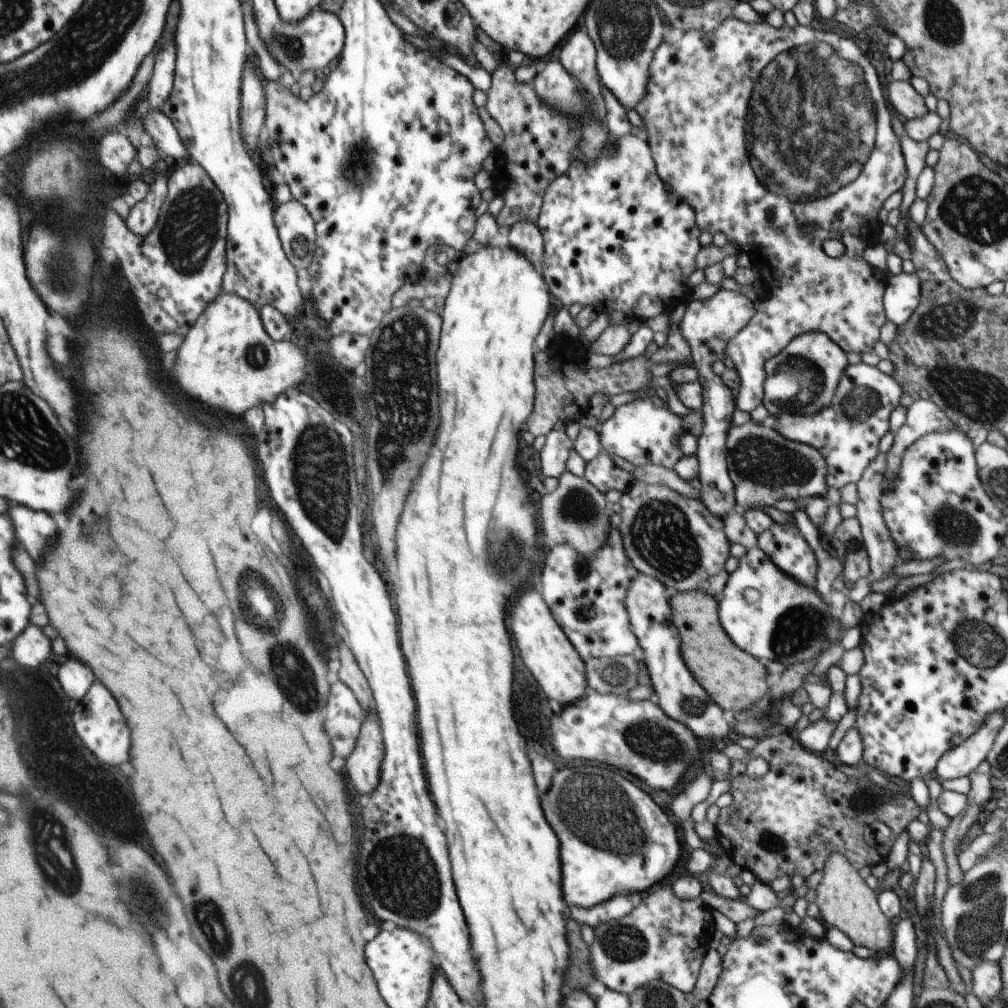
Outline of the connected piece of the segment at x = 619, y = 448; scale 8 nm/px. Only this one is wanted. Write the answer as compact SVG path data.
M656 394L646 395L620 408L616 407L614 414L597 429L602 451L623 458L635 467L652 463L672 469L683 457L682 450L678 446L678 438L684 432L682 417L676 416L668 408L668 403L660 400Z

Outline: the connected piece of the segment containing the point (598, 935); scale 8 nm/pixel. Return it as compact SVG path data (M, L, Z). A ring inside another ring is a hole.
M671 884L650 888L650 892L642 894L640 904L637 904L624 918L610 920L594 928L594 942L590 944L590 962L592 962L594 978L602 982L606 988L620 994L632 994L634 990L638 990L640 986L652 980L664 981L688 994L696 986L698 973L704 965L706 953L716 930L712 908L701 898L682 900L674 894ZM662 930L669 932L666 936L662 936Z

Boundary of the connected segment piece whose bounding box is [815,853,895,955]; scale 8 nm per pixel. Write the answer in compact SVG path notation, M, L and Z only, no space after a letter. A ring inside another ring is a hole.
M830 853L823 868L824 876L816 888L816 900L822 922L847 934L856 946L869 948L873 953L886 955L894 942L894 923L878 906L878 898L855 867L840 853Z

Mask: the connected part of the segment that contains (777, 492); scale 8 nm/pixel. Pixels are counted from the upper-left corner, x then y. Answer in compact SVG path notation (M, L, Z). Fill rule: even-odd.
M730 424L726 438L726 462L735 486L736 507L743 512L774 507L782 499L826 497L826 462L822 454L806 444L798 444L762 424Z

